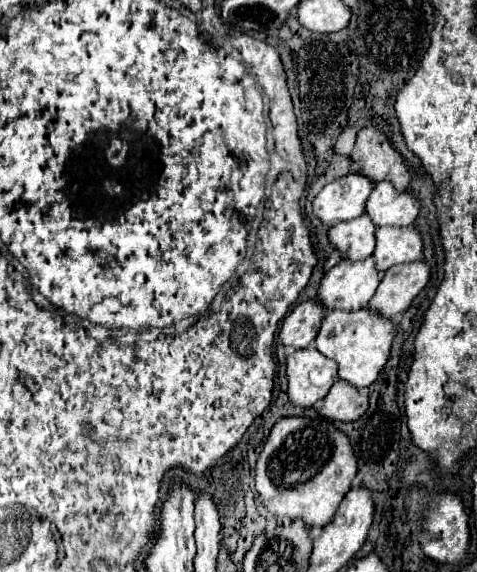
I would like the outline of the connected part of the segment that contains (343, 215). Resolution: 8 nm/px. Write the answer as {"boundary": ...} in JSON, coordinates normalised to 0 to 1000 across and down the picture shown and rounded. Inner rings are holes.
{"boundary":[[[751,301],[725,304],[675,329],[658,346],[658,374],[688,395],[696,395],[696,388],[751,381],[763,374],[780,332],[784,318],[771,308]]]}

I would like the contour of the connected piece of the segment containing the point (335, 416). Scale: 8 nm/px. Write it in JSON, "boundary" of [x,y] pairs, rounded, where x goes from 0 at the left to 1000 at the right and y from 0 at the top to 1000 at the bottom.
{"boundary":[[[704,664],[688,692],[679,696],[671,724],[692,734],[734,738],[755,731],[767,717],[771,717],[771,689],[721,664]]]}

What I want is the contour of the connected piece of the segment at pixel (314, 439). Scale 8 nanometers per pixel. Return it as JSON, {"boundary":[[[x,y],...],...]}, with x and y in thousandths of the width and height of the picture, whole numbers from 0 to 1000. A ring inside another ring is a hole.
{"boundary":[[[587,731],[537,808],[537,857],[553,885],[591,906],[633,906],[650,923],[683,920],[738,850],[751,811],[730,762],[683,731]]]}

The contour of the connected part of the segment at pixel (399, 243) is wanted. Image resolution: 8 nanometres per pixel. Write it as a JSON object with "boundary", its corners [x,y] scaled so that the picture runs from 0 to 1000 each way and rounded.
{"boundary":[[[801,395],[788,402],[784,455],[797,476],[826,462],[851,462],[885,451],[885,413],[872,395]]]}

